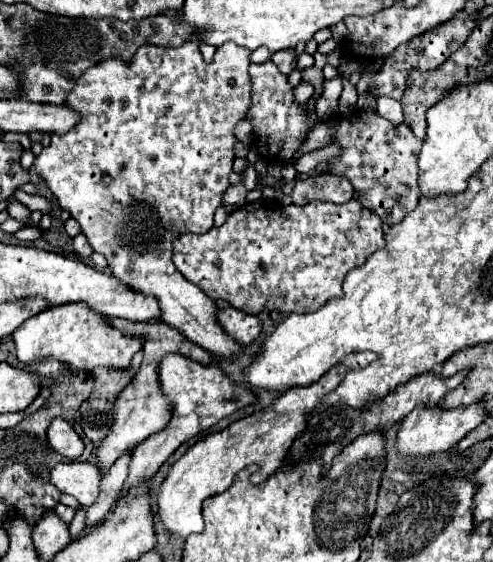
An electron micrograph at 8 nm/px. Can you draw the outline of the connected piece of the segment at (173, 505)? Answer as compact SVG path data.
M375 353L347 355L347 359L343 359L343 363L337 363L331 371L327 371L311 387L295 387L291 391L285 391L279 399L273 401L271 407L267 407L259 413L253 413L245 419L239 419L223 431L209 433L203 439L199 439L195 445L191 445L187 449L187 453L171 465L163 485L159 489L159 495L157 495L157 509L159 509L161 521L165 523L167 535L171 539L177 539L177 537L187 539L193 533L201 533L205 529L205 521L203 521L203 513L201 513L203 501L207 497L213 497L213 495L229 489L235 475L241 469L245 469L249 465L259 467L259 471L255 471L251 475L253 485L259 485L269 475L273 475L279 469L279 463L283 463L283 455L287 455L287 447L291 447L291 439L295 439L295 435L299 435L299 431L303 431L305 415L311 409L315 409L317 401L323 395L335 391L337 385L343 381L343 375L349 367L347 361L357 361L357 365L365 367L373 359L375 359Z

